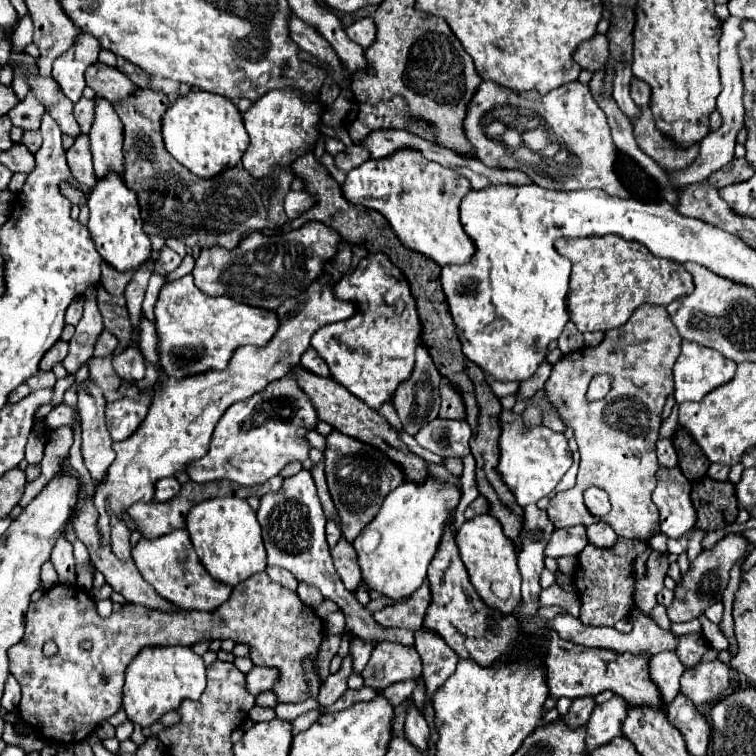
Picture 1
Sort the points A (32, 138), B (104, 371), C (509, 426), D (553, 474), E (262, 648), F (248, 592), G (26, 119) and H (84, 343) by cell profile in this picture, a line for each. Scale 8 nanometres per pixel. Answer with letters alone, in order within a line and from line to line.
A
B
C D
E F
G
H

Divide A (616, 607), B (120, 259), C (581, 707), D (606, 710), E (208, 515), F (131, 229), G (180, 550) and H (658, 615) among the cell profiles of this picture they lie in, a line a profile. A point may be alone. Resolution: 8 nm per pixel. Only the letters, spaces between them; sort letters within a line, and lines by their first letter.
A
B F
C
D
E
G
H

